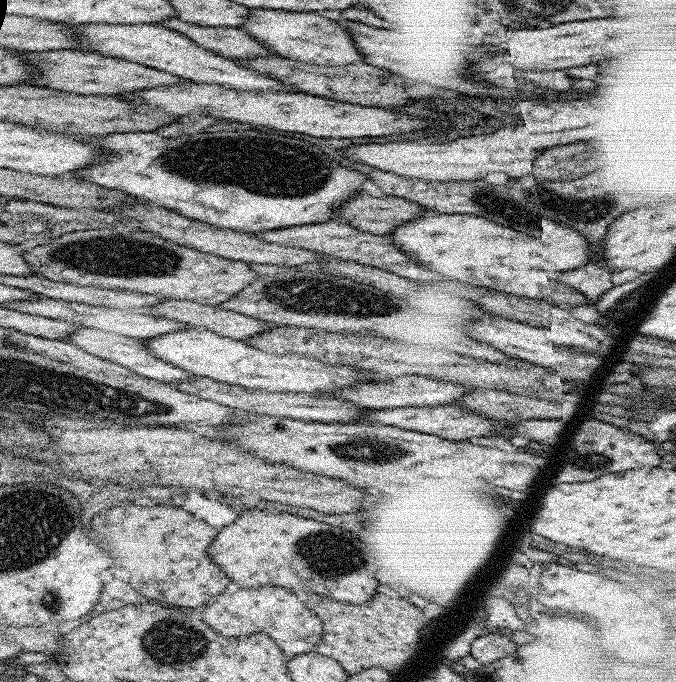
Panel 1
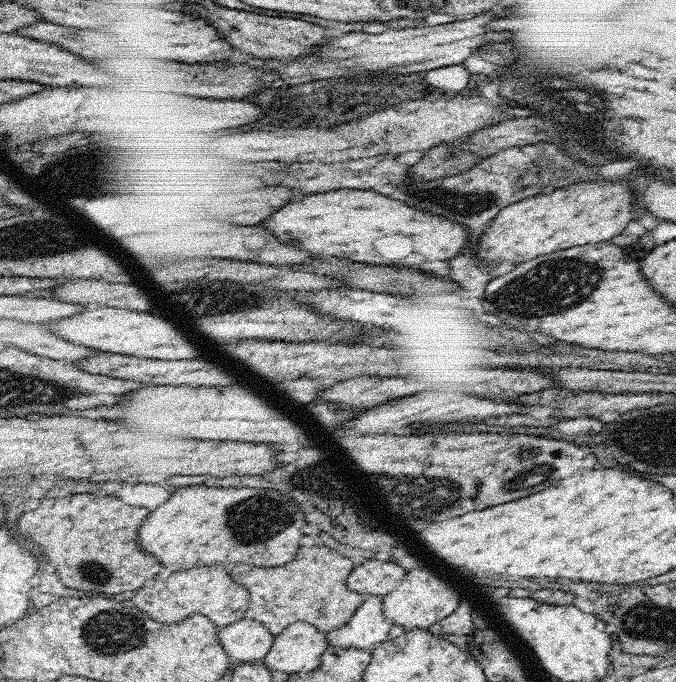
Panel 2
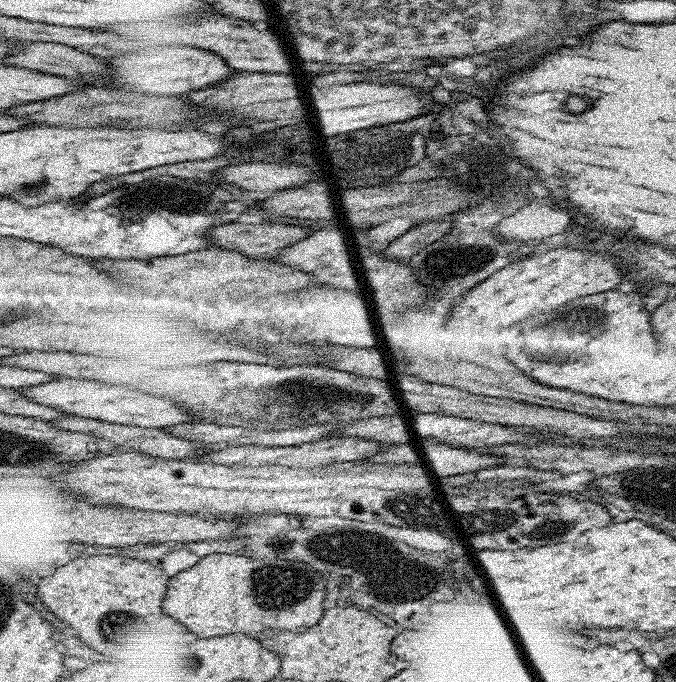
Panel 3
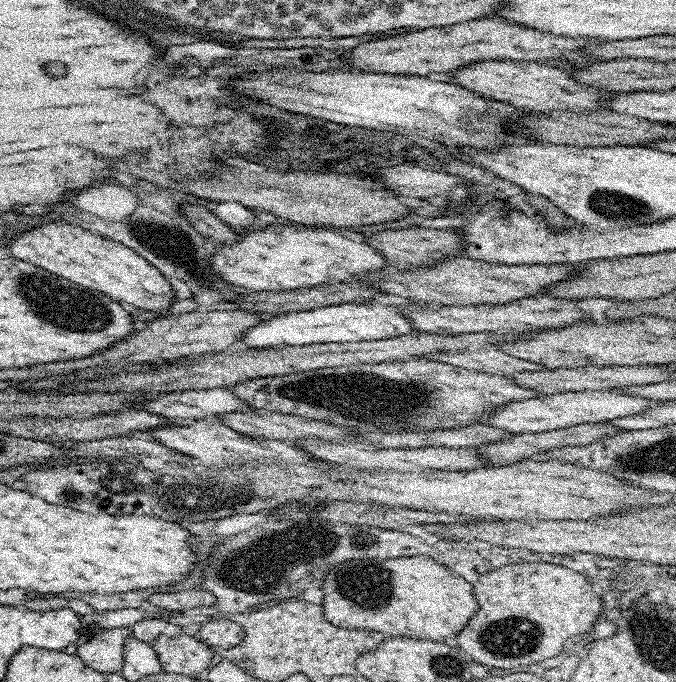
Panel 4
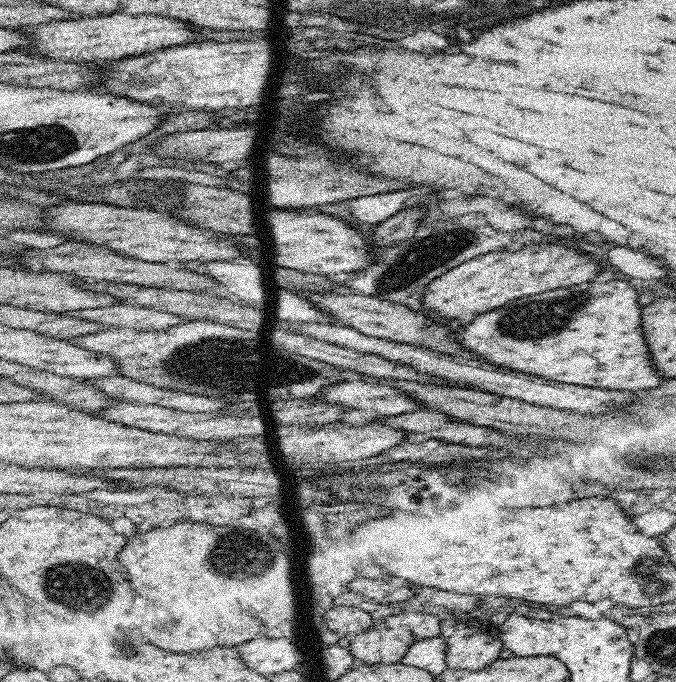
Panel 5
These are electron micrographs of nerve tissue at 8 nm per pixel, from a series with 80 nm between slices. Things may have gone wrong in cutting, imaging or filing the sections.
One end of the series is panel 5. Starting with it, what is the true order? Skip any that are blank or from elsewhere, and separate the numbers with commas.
5, 4, 3, 2, 1

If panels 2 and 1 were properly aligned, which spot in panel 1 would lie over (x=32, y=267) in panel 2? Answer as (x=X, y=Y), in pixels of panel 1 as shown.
(x=103, y=283)

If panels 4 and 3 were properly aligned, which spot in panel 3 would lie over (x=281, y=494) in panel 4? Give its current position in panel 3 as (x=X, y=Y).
(x=365, y=504)

